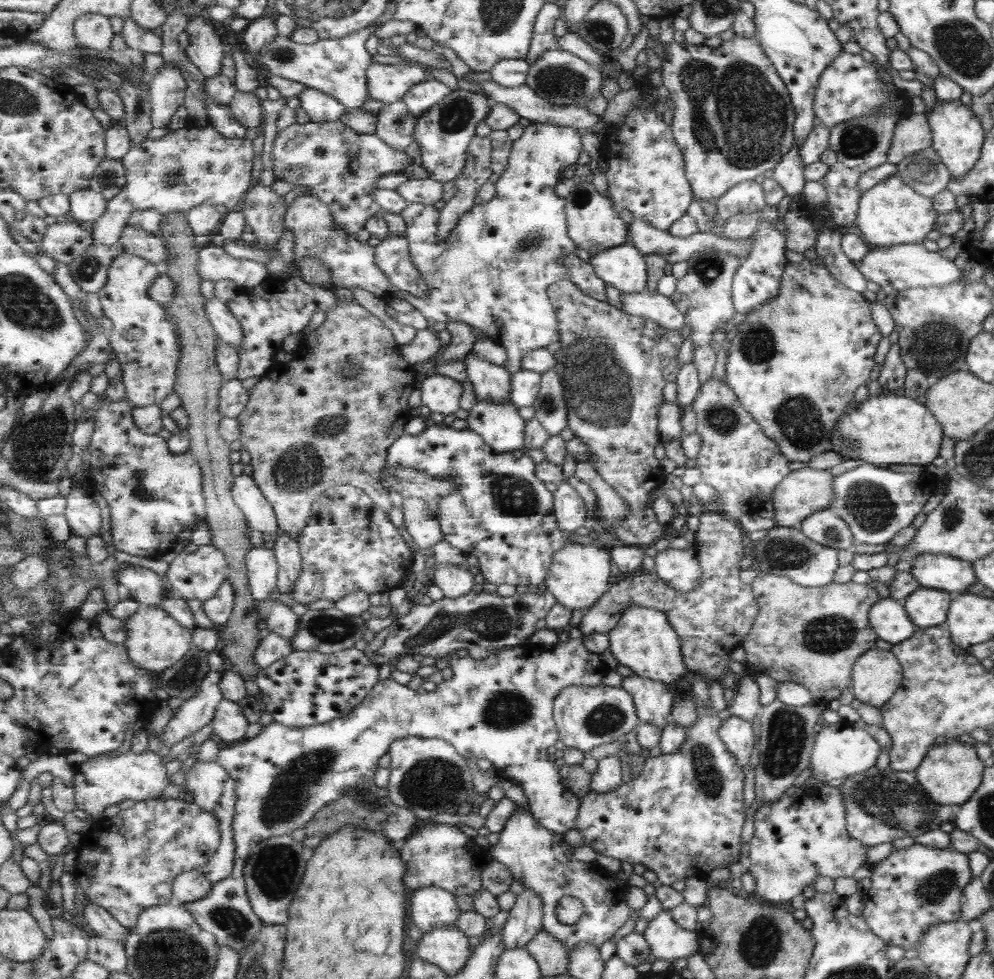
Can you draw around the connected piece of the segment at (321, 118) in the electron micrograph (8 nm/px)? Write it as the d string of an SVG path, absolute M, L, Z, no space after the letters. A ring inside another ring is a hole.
M306 88L299 96L300 107L313 122L335 122L349 110L339 99L323 91Z

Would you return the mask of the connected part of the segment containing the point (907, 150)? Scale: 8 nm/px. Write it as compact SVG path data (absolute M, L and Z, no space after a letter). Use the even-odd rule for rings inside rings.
M923 112L898 120L886 154L887 161L897 164L903 158L930 146L930 128L926 117L927 114Z

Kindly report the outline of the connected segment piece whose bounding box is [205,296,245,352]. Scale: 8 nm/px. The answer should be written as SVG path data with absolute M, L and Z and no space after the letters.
M215 296L213 299L206 300L205 311L219 338L239 352L242 349L245 331L228 305Z

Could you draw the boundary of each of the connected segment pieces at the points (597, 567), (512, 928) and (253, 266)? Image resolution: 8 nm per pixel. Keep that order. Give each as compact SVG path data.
M598 543L591 546L587 544L565 546L555 553L545 582L547 590L559 603L563 603L563 606L585 613L609 590L609 578L611 574L613 575L613 562L609 548L604 549Z
M531 889L517 895L515 906L509 910L509 917L501 929L507 949L526 948L533 937L544 930L544 902Z
M213 244L200 249L198 272L203 280L210 280L215 284L229 280L237 283L243 290L259 287L270 276L265 265L256 260L233 258L223 247Z

